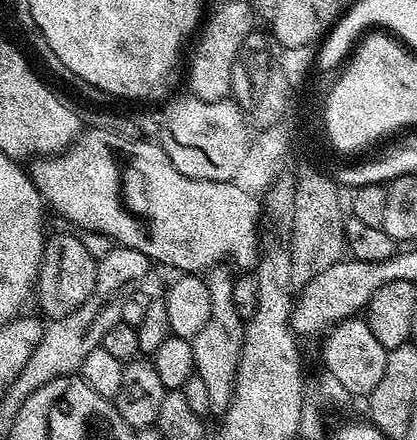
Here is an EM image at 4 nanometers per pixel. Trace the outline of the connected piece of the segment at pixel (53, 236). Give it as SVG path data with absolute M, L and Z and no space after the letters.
M50 232L45 238L41 266L35 286L35 302L46 318L56 319L74 313L95 291L98 258L87 251L84 240L71 233Z

